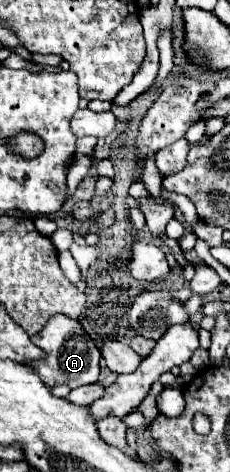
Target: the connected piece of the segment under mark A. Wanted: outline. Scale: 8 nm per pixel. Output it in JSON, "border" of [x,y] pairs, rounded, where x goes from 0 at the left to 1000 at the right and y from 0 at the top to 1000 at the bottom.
{"border":[[[235,669],[209,691],[165,703],[157,712],[130,716],[165,737],[191,742],[200,758],[174,763],[139,763],[130,775],[148,780],[148,788],[165,788],[174,805],[191,805],[200,818],[243,818],[243,814],[287,814],[313,826],[374,818],[374,814],[409,814],[426,809],[426,792],[435,792],[435,742],[417,737],[417,729],[365,708],[357,691],[339,678],[313,678],[296,669]]]}

